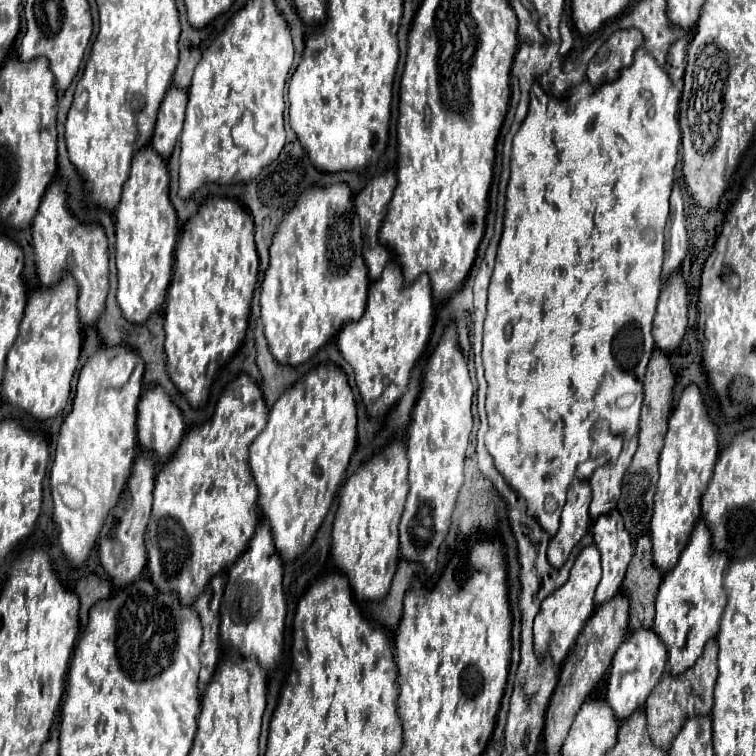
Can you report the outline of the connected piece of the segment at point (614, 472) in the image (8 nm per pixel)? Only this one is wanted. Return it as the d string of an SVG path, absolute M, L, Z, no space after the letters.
M633 436L623 446L621 456L613 464L605 464L605 466L601 466L593 472L593 476L589 480L591 490L593 490L593 502L591 502L591 508L589 508L589 516L591 516L593 522L595 522L595 516L613 510L615 500L621 494L623 474L629 468L635 450L637 450L637 436Z

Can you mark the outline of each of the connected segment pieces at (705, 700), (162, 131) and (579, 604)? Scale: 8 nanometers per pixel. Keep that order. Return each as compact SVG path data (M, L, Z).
M709 640L707 648L703 650L701 658L691 670L683 672L681 676L663 674L661 682L653 688L645 704L647 732L655 746L663 750L671 748L671 740L679 734L679 728L683 726L683 720L687 720L687 716L707 716L711 712L715 682L717 682L717 642L715 640Z
M169 88L165 94L165 100L157 114L157 124L153 132L151 146L169 160L177 138L181 136L183 122L185 122L185 108L187 108L187 92L179 88Z
M591 544L591 546L583 548L581 554L577 556L577 560L571 568L569 580L543 600L541 610L539 610L535 624L533 624L535 656L543 658L549 654L553 658L555 666L563 664L569 650L575 646L579 632L583 630L585 622L591 618L591 614L595 610L593 594L595 594L595 588L599 584L599 576L601 576L601 560L599 560L599 552L597 552L595 544Z

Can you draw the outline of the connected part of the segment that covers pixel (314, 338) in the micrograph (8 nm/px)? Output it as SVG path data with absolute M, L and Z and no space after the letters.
M333 184L329 188L307 188L297 204L289 210L277 228L271 244L271 262L261 284L261 320L265 338L277 364L297 368L315 356L327 342L331 342L345 322L359 320L367 302L367 268L361 256L361 228L353 210L353 196L347 184Z

